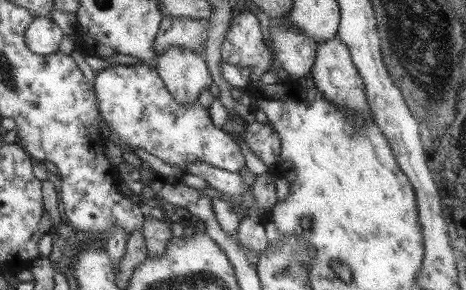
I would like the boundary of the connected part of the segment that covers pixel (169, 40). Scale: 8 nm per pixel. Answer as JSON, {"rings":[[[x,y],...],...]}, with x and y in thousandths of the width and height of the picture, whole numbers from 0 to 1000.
{"rings":[[[348,59],[343,97],[333,128],[335,197],[345,193],[367,159],[388,159],[418,183],[438,183],[448,131],[448,72],[410,59]]]}

